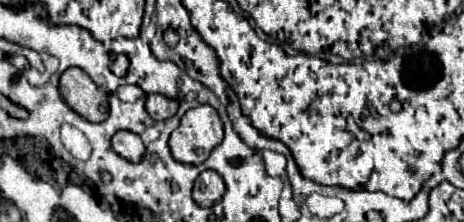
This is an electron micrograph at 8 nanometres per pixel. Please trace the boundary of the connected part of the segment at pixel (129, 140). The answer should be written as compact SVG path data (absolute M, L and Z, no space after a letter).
M118 131L112 137L112 149L120 157L124 157L132 163L138 163L144 157L144 143L142 143L140 135L136 135L132 131Z

